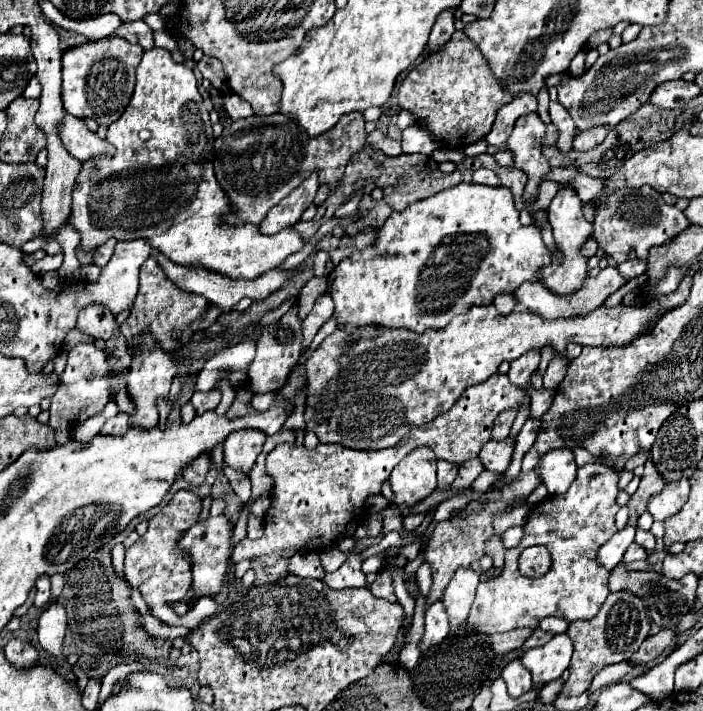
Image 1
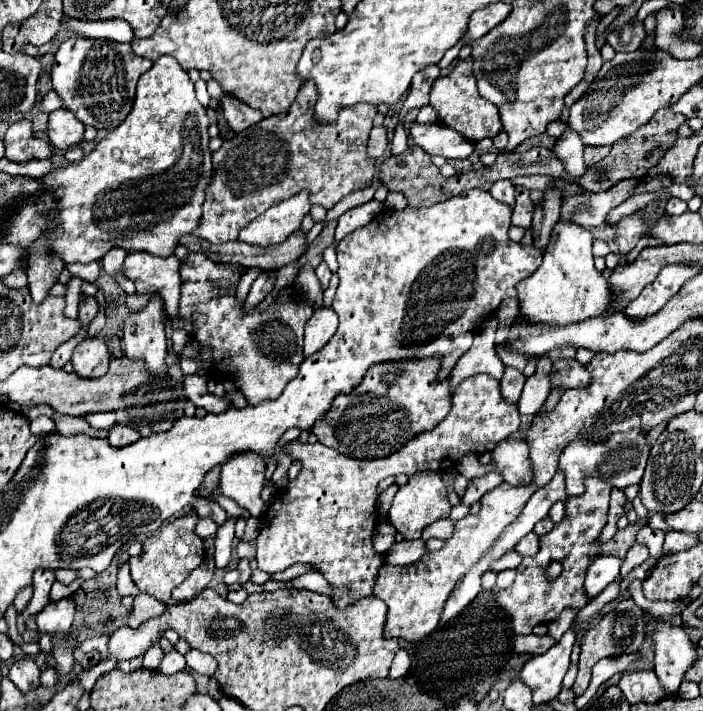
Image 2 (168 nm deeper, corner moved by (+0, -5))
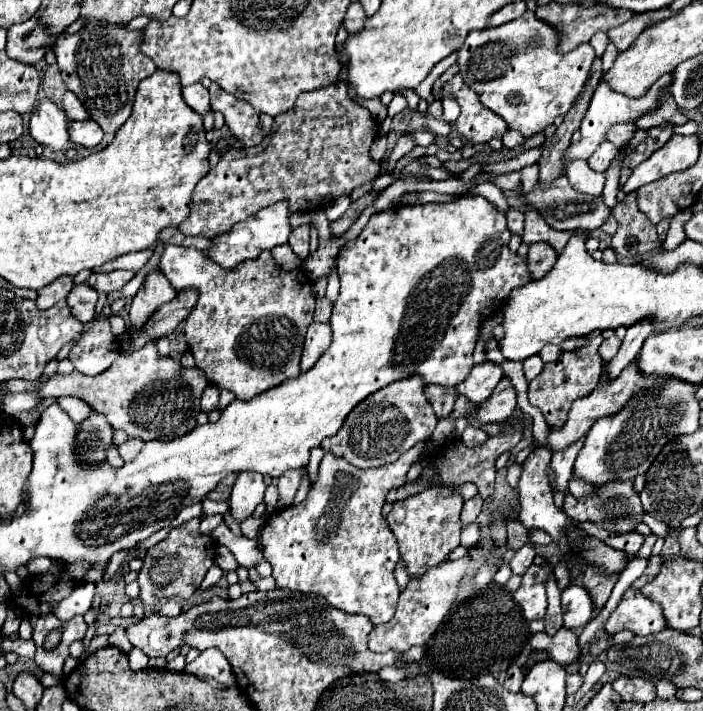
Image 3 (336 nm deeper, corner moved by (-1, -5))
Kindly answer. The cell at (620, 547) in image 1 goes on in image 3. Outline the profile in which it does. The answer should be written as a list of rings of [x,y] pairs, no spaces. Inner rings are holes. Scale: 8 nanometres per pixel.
[[[572,585],[562,591],[562,597],[564,597],[564,603],[562,603],[564,605],[562,607],[564,627],[566,629],[584,627],[594,615],[594,601],[590,593],[580,585]]]

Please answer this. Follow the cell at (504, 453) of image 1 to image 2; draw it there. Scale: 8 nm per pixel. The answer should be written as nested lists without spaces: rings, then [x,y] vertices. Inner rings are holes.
[[[505,439],[493,449],[493,461],[509,485],[527,483],[531,479],[531,459],[523,439]]]

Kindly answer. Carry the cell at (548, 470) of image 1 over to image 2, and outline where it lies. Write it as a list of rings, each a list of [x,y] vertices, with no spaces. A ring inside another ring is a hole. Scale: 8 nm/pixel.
[[[623,431],[619,435],[609,435],[603,443],[591,443],[591,439],[575,439],[569,443],[559,457],[559,469],[567,477],[567,493],[583,495],[585,479],[597,477],[611,483],[613,489],[627,489],[633,483],[639,483],[645,471],[645,463],[649,457],[647,431]]]

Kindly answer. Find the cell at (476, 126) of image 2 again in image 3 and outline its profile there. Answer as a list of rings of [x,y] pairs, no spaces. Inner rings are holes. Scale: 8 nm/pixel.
[[[454,75],[440,91],[440,99],[446,95],[454,97],[460,105],[460,117],[454,121],[456,131],[468,141],[468,143],[488,143],[494,137],[502,137],[508,127],[506,123],[492,111],[488,111],[476,91],[472,91],[460,75]]]

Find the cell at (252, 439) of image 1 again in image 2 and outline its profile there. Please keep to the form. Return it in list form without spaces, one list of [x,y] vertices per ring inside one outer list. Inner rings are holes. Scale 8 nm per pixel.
[[[235,455],[221,467],[221,493],[247,509],[255,519],[265,511],[265,503],[259,495],[263,485],[265,463],[259,455]]]

